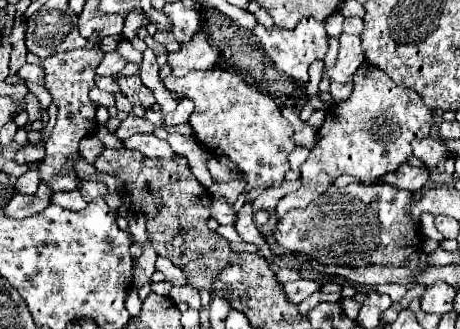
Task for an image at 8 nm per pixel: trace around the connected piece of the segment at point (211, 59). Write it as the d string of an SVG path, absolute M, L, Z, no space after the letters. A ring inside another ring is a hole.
M203 31L195 33L189 43L181 45L181 51L169 53L169 65L173 67L175 77L183 77L193 69L213 69L217 61L217 53L207 43L207 35Z

